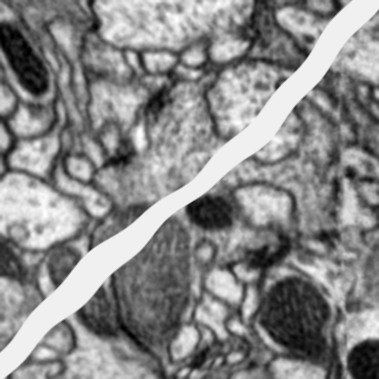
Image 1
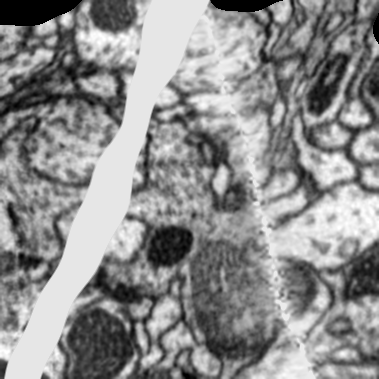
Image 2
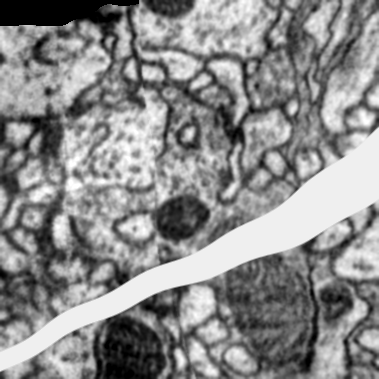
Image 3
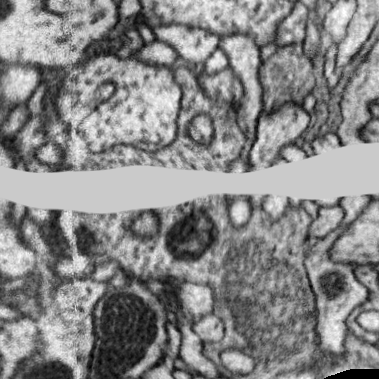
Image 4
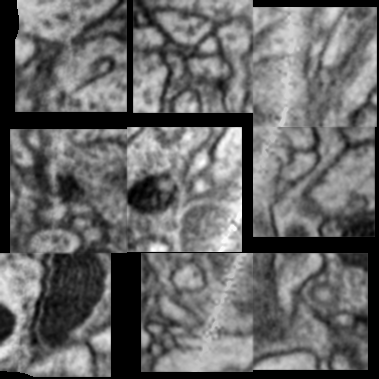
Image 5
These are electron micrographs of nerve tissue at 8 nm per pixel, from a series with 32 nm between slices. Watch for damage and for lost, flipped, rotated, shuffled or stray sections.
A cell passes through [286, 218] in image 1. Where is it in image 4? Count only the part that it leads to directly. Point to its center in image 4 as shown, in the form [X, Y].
[146, 226]

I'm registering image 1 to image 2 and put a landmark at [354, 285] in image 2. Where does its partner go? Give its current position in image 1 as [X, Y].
[12, 266]

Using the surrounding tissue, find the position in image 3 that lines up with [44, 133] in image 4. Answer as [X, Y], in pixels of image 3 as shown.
[39, 175]

